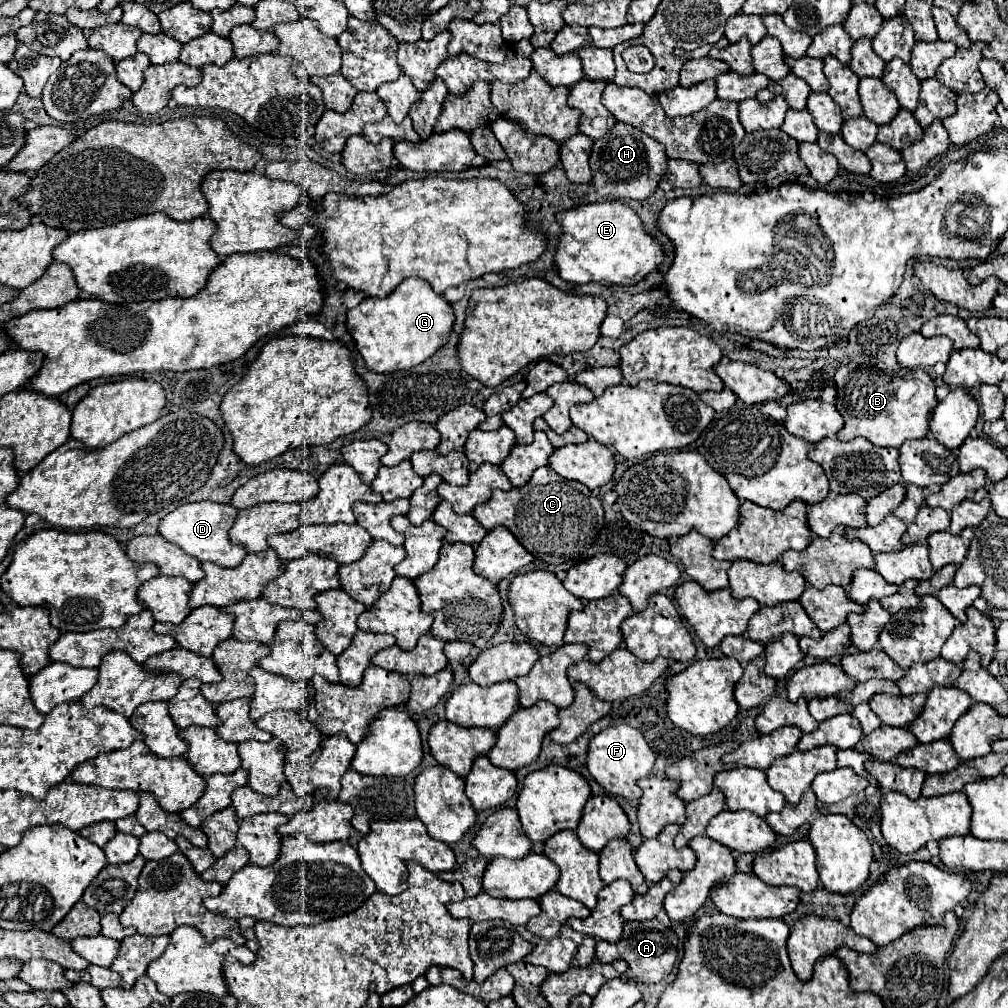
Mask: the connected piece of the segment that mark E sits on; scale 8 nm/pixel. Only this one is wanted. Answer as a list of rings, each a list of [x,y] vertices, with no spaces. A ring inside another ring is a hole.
[[[621,201],[579,205],[559,211],[555,219],[561,225],[557,245],[557,269],[561,279],[569,283],[579,285],[595,281],[607,285],[635,285],[663,261],[659,241],[643,231],[637,213]]]

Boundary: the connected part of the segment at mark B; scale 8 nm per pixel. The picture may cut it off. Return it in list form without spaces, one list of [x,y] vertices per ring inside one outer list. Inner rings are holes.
[[[839,363],[835,371],[835,387],[837,409],[844,419],[844,427],[837,435],[841,441],[865,437],[877,447],[901,447],[903,441],[921,439],[929,431],[929,419],[937,405],[937,397],[935,383],[923,369],[915,369],[905,377],[893,377],[875,367],[863,369],[863,365]],[[871,425],[883,425],[883,429],[877,433]]]

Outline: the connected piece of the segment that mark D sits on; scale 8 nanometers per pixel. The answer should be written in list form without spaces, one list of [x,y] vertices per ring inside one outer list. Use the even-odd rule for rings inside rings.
[[[199,501],[199,503],[181,505],[161,519],[159,533],[167,541],[179,545],[191,557],[199,559],[201,563],[211,561],[219,567],[221,565],[223,567],[237,567],[247,555],[247,549],[243,545],[235,545],[229,539],[229,529],[233,527],[237,513],[239,511],[233,505],[221,505],[221,503],[213,503],[213,501]]]

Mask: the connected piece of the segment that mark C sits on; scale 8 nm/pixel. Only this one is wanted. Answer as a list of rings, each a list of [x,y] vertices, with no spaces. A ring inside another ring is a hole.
[[[549,465],[539,467],[529,483],[513,487],[511,491],[495,489],[489,501],[473,509],[473,517],[485,527],[507,527],[519,543],[535,557],[537,569],[561,573],[583,561],[585,551],[593,545],[603,529],[603,505],[599,497],[591,495],[591,489],[579,481],[569,481],[557,475]]]

